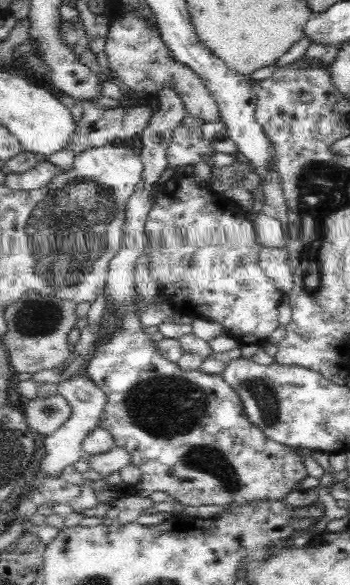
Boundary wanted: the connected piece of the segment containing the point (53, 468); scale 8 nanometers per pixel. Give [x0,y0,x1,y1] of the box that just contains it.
[33,373,106,481]

